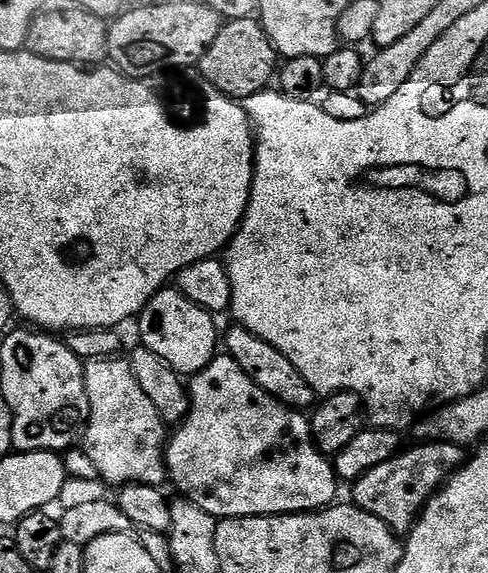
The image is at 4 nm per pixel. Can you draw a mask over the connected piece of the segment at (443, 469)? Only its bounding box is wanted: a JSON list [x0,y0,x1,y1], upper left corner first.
[353,441,465,537]

